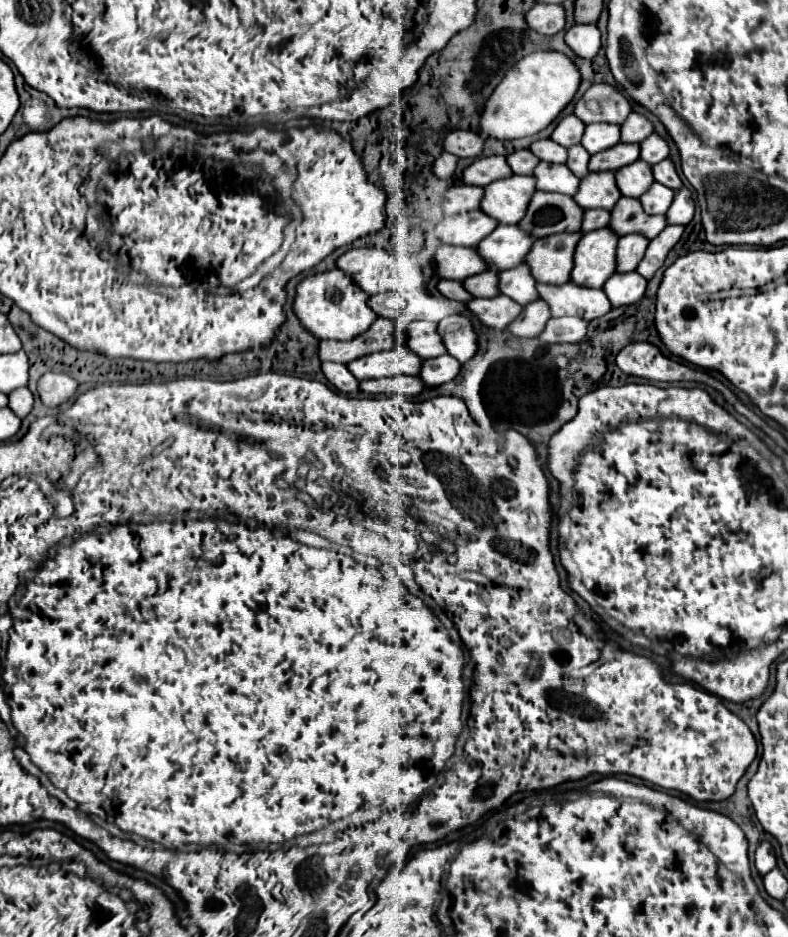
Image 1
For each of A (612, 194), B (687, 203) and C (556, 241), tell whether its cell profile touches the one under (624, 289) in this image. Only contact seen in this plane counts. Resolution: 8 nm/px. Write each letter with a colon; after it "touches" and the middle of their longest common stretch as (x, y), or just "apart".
A: apart
B: apart
C: apart

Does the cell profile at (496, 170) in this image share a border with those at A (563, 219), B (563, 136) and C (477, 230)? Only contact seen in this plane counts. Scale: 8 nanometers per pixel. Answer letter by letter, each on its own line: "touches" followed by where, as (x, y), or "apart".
A: apart
B: apart
C: apart

